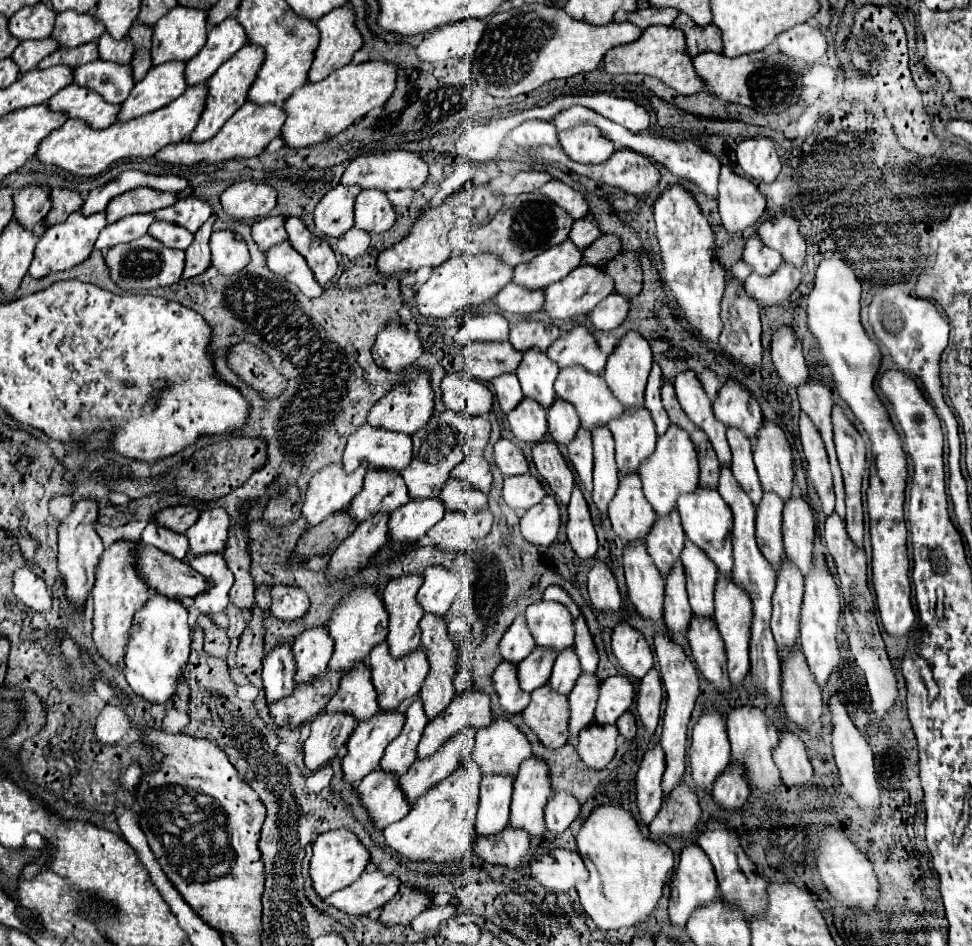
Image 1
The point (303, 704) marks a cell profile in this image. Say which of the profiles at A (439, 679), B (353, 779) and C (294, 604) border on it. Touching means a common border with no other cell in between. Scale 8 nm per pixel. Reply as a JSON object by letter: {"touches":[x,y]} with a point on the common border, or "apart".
{"A":"apart","B":"apart","C":"apart"}

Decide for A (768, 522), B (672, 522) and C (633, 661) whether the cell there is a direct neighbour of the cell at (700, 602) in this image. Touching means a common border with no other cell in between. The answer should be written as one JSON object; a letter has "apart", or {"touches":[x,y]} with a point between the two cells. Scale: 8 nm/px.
{"A":"apart","B":{"touches":[682,549]},"C":"apart"}

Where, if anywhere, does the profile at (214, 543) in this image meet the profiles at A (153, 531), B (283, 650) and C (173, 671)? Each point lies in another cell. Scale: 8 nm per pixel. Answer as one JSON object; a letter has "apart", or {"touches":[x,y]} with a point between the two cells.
{"A":{"touches":[188,546]},"B":"apart","C":"apart"}

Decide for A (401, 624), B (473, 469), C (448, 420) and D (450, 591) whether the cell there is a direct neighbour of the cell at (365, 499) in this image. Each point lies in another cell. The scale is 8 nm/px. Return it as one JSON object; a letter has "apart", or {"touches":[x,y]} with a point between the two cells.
{"A":"apart","B":"apart","C":{"touches":[406,486]},"D":"apart"}

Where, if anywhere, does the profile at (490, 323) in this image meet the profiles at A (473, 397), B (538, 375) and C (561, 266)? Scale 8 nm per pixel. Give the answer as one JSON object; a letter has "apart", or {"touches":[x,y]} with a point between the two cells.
{"A":"apart","B":"apart","C":"apart"}

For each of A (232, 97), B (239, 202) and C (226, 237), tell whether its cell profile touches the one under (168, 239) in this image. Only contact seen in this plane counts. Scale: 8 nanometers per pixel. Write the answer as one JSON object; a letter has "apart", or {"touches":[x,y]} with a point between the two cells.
{"A":"apart","B":"apart","C":"apart"}

